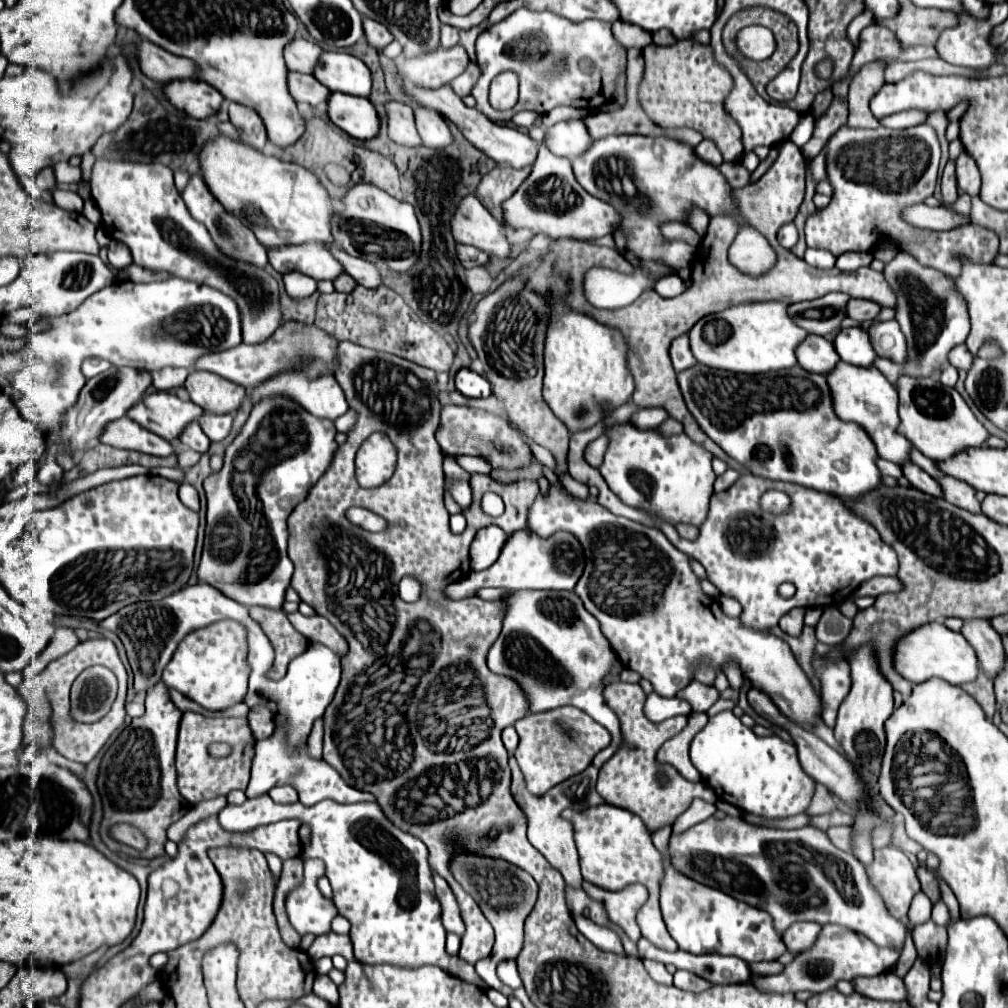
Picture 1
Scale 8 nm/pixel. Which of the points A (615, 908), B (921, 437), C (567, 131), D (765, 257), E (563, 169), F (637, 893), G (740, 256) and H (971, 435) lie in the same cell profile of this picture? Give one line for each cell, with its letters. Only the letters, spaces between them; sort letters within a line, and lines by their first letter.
A F
B H
C
D G
E

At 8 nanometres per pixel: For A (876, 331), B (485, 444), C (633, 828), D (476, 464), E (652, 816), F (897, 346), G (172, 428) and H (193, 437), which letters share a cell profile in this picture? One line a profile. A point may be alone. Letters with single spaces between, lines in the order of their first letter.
A F
B
C
D
E
G
H

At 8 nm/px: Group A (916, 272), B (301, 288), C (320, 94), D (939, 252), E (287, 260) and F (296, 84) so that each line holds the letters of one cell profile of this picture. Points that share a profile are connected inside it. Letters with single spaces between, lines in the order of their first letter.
A
B
C F
D
E

